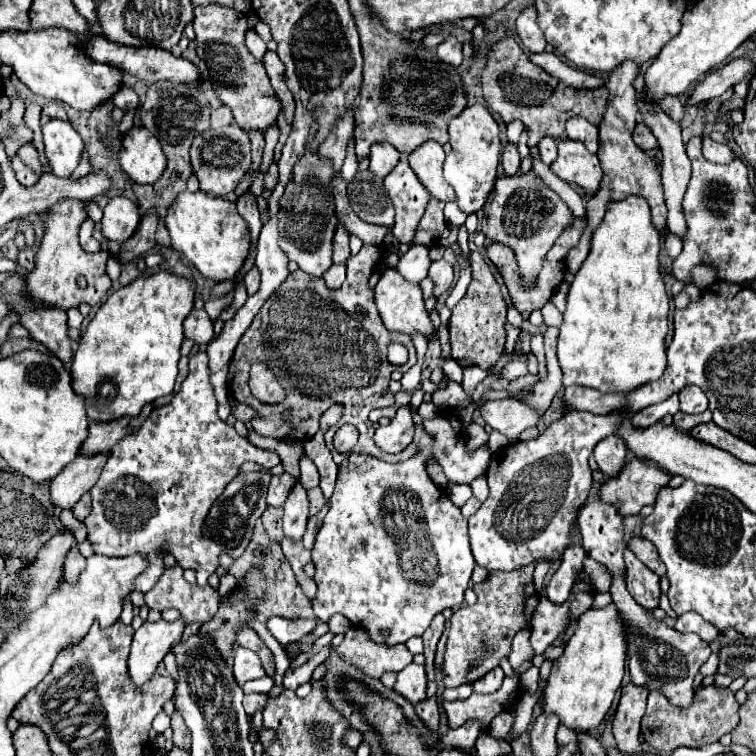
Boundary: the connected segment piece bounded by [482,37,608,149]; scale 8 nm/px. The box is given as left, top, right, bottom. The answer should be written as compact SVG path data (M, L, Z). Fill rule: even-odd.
M500 39L488 51L486 67L482 73L482 89L484 99L494 113L502 117L504 123L512 119L520 119L528 127L528 145L534 149L542 137L562 137L564 123L570 117L584 117L594 125L600 125L604 117L604 109L608 103L608 89L574 89L564 85L562 81L548 75L544 69L536 67L528 61L528 55L520 49L520 45L512 39Z

